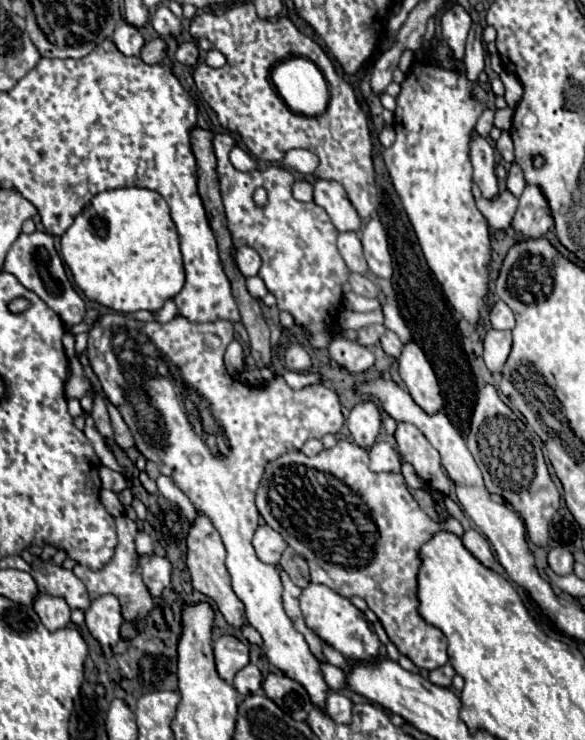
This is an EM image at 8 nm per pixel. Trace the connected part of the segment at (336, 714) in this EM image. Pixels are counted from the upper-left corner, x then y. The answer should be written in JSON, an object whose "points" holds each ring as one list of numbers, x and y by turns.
{"points":[[331,692,327,700,327,714,337,724,351,724,351,708,353,708,353,702,347,696,343,696,341,692]]}

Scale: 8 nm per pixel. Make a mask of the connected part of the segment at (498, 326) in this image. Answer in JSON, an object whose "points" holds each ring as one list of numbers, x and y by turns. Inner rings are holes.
{"points":[[497,300,493,304,493,308,489,312,489,320,495,330,513,330,513,326,515,326,515,316,503,300]]}

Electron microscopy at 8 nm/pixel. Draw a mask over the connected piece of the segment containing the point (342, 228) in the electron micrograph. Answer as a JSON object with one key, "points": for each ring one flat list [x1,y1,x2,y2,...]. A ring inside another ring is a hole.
{"points":[[333,180,315,182,315,202,325,208,331,222,339,232,359,232,361,218,353,204,349,202,343,186]]}

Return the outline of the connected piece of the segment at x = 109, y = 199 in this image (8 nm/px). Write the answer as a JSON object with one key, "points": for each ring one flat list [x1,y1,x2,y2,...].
{"points":[[119,188,97,194,61,236,61,254,83,294,115,312,157,312,185,284,179,234,169,216,169,206,157,192,145,188]]}

